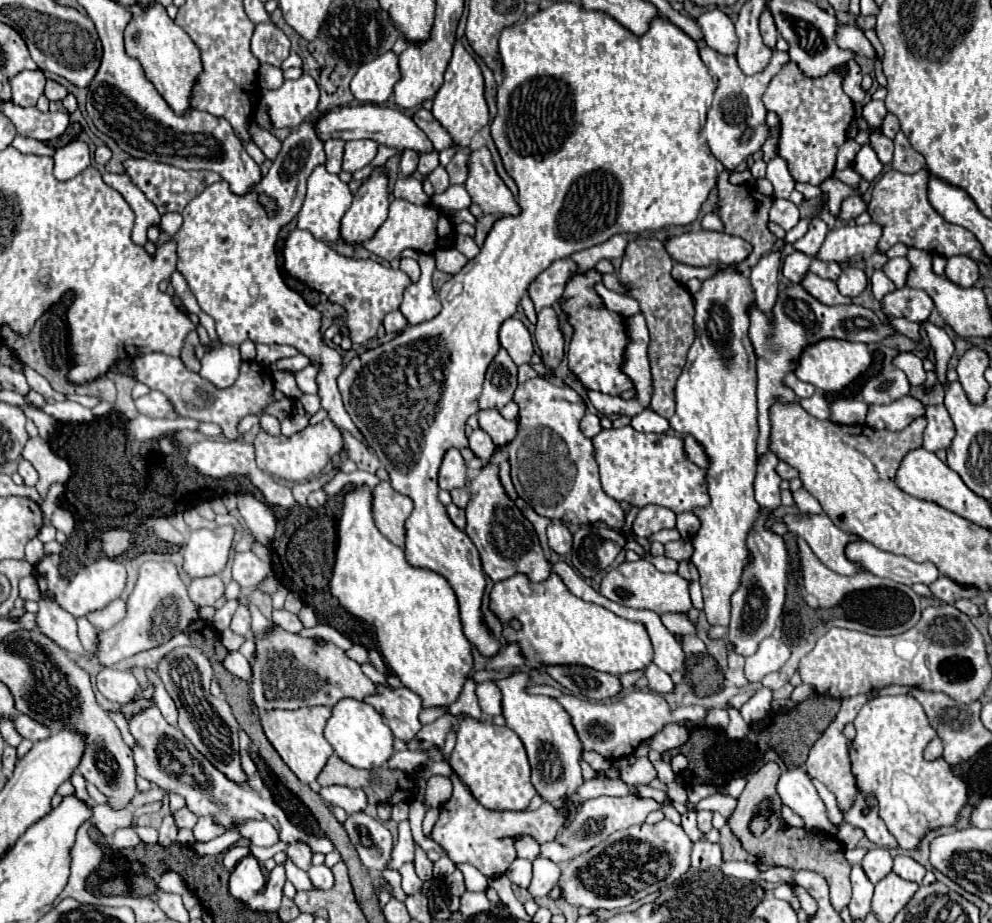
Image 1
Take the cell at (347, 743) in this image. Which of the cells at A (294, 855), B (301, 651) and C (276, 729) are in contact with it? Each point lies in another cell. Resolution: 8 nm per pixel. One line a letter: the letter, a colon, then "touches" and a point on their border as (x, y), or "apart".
A: apart
B: touches (346, 697)
C: touches (323, 732)

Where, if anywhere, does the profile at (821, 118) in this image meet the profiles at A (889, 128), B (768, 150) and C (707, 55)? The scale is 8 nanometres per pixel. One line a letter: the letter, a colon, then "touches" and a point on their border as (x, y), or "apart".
A: apart
B: touches (778, 141)
C: touches (768, 86)

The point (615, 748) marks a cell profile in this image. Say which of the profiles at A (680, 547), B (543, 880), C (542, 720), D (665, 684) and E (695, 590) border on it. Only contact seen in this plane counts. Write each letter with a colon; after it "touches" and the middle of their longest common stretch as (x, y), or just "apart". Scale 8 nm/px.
A: apart
B: apart
C: touches (572, 722)
D: touches (654, 691)
E: apart

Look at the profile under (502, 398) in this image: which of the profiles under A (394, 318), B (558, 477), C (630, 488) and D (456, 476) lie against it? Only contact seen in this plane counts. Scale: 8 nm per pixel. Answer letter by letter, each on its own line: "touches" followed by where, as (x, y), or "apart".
A: apart
B: touches (514, 391)
C: apart
D: apart

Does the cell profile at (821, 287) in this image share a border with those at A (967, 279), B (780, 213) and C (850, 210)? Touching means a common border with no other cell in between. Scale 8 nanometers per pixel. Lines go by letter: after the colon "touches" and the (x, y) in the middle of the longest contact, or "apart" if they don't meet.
A: apart
B: apart
C: apart

